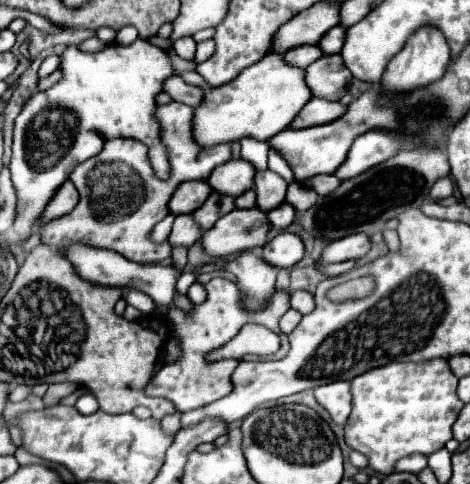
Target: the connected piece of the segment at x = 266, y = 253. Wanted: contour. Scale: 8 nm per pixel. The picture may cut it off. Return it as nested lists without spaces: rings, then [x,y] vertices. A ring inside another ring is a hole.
[[[280,232],[260,250],[260,256],[264,262],[276,268],[290,268],[304,256],[304,244],[296,234]]]

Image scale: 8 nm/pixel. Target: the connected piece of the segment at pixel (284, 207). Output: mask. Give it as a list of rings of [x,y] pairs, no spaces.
[[[282,202],[278,208],[274,208],[274,210],[268,212],[270,224],[272,224],[274,228],[278,228],[278,230],[284,230],[286,226],[290,226],[292,220],[294,220],[294,216],[296,216],[296,210],[294,210],[294,206],[290,206],[288,202]]]

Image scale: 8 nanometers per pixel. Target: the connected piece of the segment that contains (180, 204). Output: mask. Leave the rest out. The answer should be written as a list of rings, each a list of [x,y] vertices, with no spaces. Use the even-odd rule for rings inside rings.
[[[200,180],[180,184],[180,188],[176,188],[176,192],[172,194],[172,198],[168,202],[170,214],[178,216],[178,214],[194,212],[196,208],[200,208],[200,204],[204,204],[204,200],[210,192],[212,192],[212,188],[208,188],[208,184],[200,182]]]

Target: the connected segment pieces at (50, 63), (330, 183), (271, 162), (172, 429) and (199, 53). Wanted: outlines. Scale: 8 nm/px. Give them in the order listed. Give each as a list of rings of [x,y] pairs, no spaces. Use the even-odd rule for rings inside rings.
[[[48,56],[44,62],[42,62],[42,66],[40,66],[40,70],[38,70],[38,76],[40,78],[44,78],[44,76],[48,76],[48,74],[52,74],[60,64],[58,64],[58,56]]]
[[[320,174],[320,176],[314,176],[312,180],[308,180],[308,186],[320,196],[328,196],[328,192],[338,188],[338,184],[340,182],[336,182],[334,174]]]
[[[270,150],[270,154],[268,154],[268,168],[270,168],[272,172],[280,174],[286,182],[292,182],[292,180],[294,180],[294,174],[292,174],[292,170],[288,168],[288,164],[286,164],[284,158],[280,158],[278,152],[274,152],[274,150]]]
[[[174,412],[172,416],[168,416],[168,418],[162,420],[162,430],[168,432],[170,436],[174,436],[180,428],[182,428],[182,426],[180,426],[180,412]]]
[[[204,40],[204,42],[200,42],[200,44],[196,46],[196,62],[204,62],[204,60],[208,60],[208,56],[212,56],[212,52],[214,52],[214,44],[212,44],[212,40]]]

